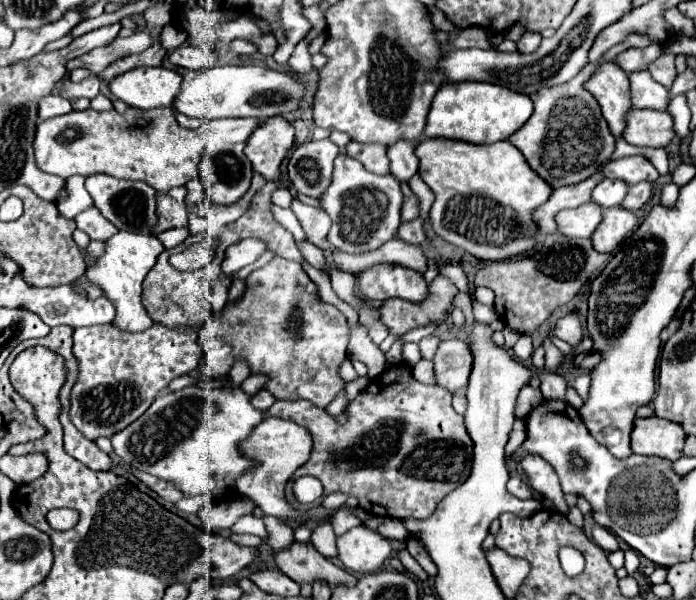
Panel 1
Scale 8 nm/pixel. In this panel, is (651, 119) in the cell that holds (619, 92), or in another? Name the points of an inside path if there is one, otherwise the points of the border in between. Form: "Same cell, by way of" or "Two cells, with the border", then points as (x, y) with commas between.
Two cells, with the border (620, 137), (626, 126), (625, 114), (632, 107)

